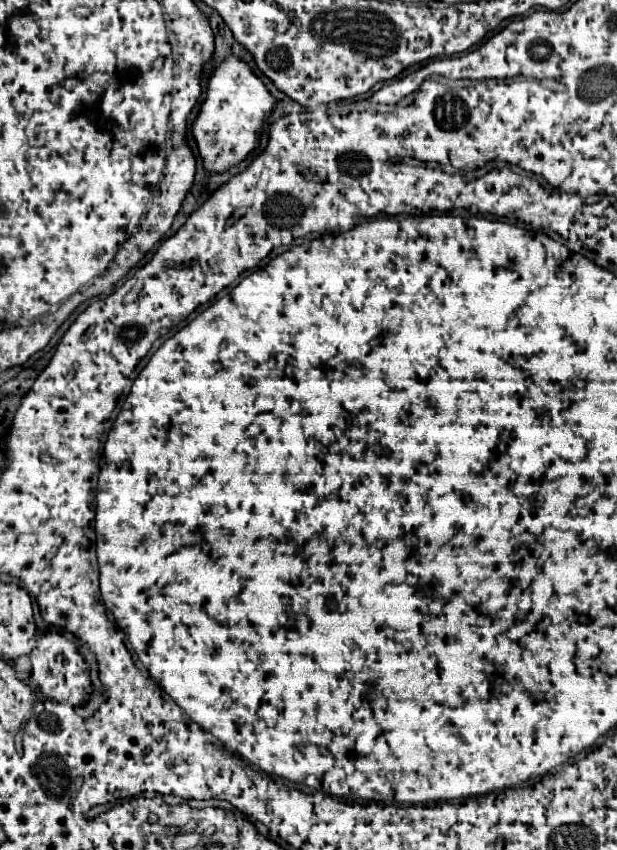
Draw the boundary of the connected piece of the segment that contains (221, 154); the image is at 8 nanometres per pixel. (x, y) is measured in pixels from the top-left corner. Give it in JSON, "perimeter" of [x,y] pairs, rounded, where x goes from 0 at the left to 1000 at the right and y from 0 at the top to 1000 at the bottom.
{"perimeter":[[[370,66],[337,94],[334,118],[314,141],[311,155],[321,167],[331,195],[340,202],[360,202],[376,193],[395,188],[418,169],[418,153],[425,141],[444,129],[444,115],[428,104],[418,89],[408,87],[405,78],[386,66]]]}

